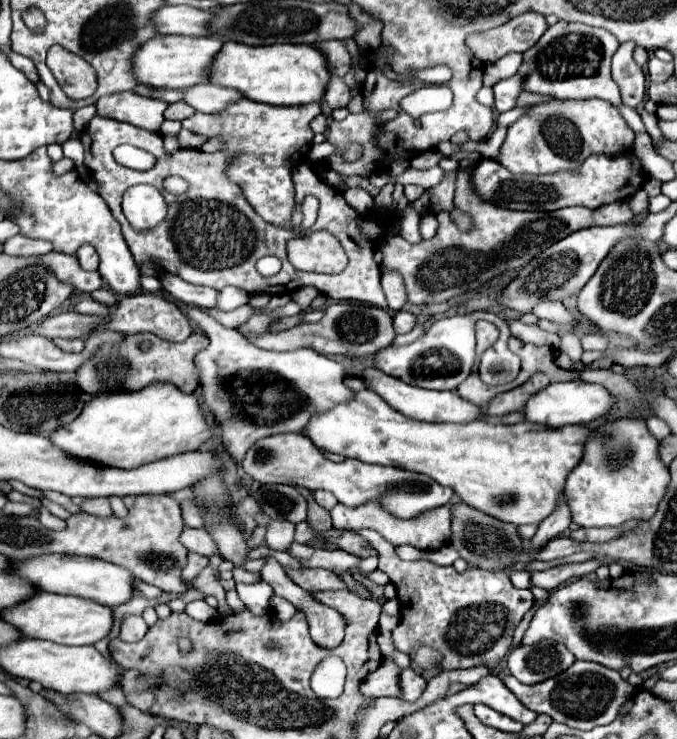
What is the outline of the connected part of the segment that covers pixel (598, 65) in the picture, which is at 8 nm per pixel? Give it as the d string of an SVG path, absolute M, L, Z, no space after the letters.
M559 20L557 24L547 28L547 32L539 38L539 42L533 48L523 52L523 64L519 72L525 76L525 90L537 94L551 94L557 98L607 100L613 106L617 106L629 128L633 128L635 132L645 132L641 116L635 108L629 108L621 102L619 88L611 78L611 58L617 52L617 48L617 38L603 28Z

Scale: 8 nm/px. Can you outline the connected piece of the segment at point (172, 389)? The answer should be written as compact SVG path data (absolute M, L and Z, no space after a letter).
M155 382L139 392L115 390L95 396L71 424L55 430L49 438L75 458L129 470L167 456L197 450L213 438L213 430L205 422L195 394L181 392L171 382Z

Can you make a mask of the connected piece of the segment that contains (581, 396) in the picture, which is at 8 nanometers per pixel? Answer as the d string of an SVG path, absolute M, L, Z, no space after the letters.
M571 380L561 384L549 384L539 394L531 396L523 412L529 422L537 422L549 428L561 428L567 424L589 424L601 416L607 416L613 410L613 396L601 384L589 384L583 380Z

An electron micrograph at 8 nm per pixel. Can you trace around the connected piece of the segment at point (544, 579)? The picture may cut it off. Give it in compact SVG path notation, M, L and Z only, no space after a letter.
M587 560L581 564L561 564L557 568L551 570L543 570L543 572L531 572L531 588L545 588L545 590L553 590L561 584L565 584L571 578L581 578L585 574L595 572L603 562L599 560Z

